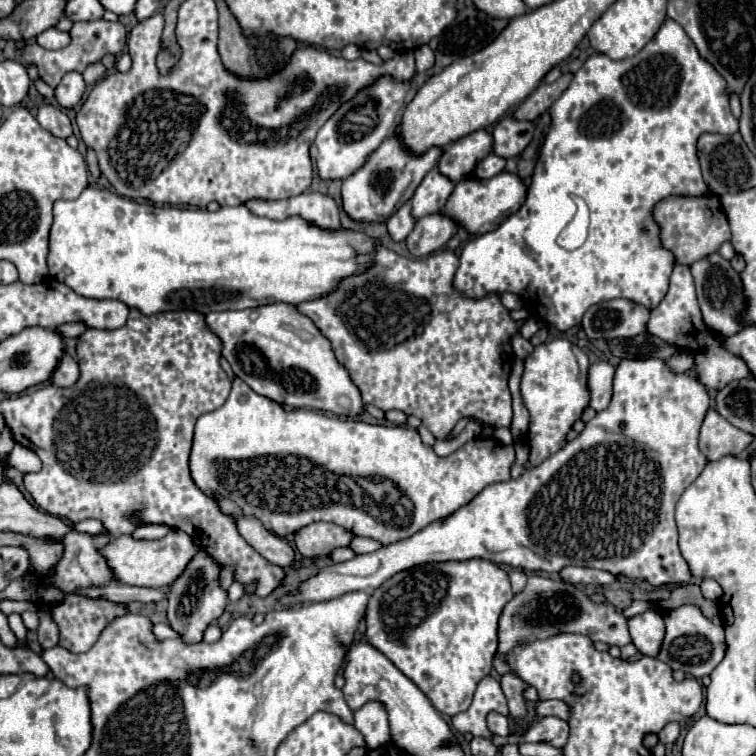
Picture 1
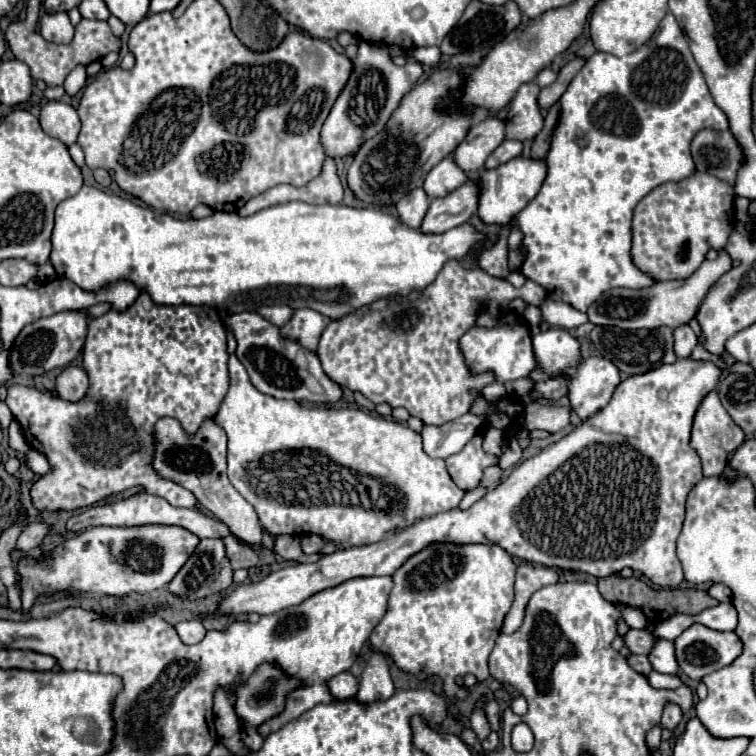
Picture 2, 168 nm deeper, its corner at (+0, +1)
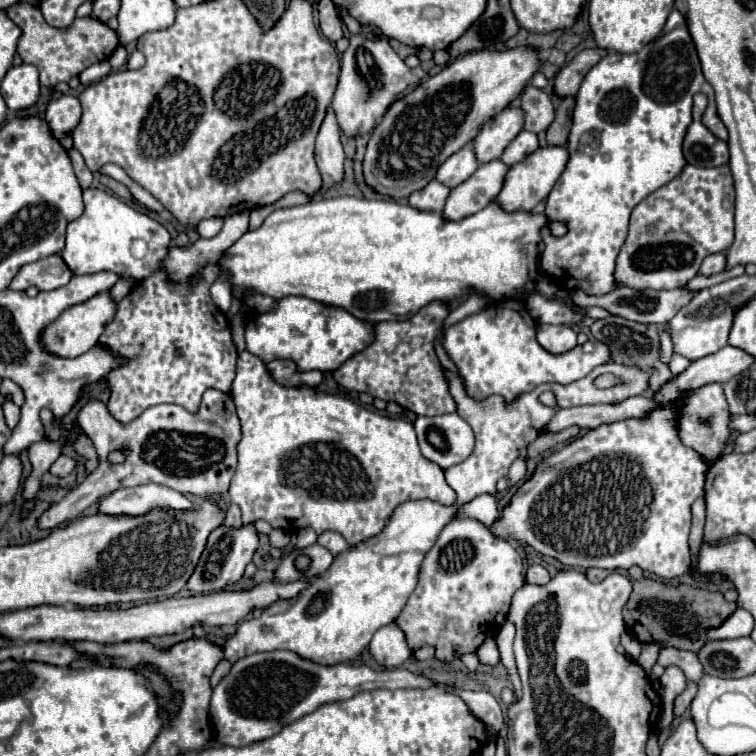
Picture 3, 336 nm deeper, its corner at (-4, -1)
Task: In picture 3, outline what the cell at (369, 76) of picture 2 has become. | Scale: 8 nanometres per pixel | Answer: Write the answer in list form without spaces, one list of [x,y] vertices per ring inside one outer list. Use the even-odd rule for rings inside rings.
[[[364,24],[360,34],[350,36],[348,40],[350,46],[342,54],[340,78],[332,98],[332,108],[336,112],[340,130],[346,136],[358,136],[366,134],[376,126],[378,118],[386,114],[388,106],[396,100],[398,92],[404,92],[411,84],[421,81],[427,73],[421,67],[408,68],[404,60],[400,60],[400,56],[388,44],[388,36],[384,36],[374,26]],[[370,36],[378,38],[378,42],[370,40]]]

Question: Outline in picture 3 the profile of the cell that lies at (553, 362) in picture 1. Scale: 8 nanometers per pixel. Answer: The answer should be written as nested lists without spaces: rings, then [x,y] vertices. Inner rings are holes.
[[[540,324],[538,326],[538,342],[548,352],[554,352],[554,354],[568,352],[576,346],[576,332],[570,326]]]

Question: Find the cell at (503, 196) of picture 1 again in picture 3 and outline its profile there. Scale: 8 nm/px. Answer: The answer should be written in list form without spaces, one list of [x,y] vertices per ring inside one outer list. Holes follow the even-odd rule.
[[[566,146],[538,148],[524,162],[518,162],[516,166],[510,168],[510,172],[506,174],[504,188],[498,194],[496,202],[500,202],[500,206],[504,206],[504,210],[532,210],[540,200],[544,200],[550,194],[552,186],[556,184],[556,180],[564,172],[566,162],[568,162]]]

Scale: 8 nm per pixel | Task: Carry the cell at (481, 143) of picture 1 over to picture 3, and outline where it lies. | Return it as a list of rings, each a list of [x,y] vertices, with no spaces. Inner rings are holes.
[[[504,108],[498,116],[488,120],[474,138],[474,152],[478,162],[500,158],[504,148],[520,134],[524,126],[524,112],[520,108]]]

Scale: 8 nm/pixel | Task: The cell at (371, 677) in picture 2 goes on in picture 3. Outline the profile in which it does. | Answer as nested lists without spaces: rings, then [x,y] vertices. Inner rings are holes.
[[[396,622],[380,628],[374,634],[370,642],[370,652],[384,668],[394,668],[412,656],[406,642],[406,634],[400,630],[400,626],[396,626]]]

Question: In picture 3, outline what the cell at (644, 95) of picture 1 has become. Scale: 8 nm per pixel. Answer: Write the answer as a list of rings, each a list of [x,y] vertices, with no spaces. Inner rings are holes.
[[[678,10],[670,12],[662,36],[646,44],[640,52],[610,52],[586,74],[576,94],[576,106],[572,114],[572,130],[568,136],[570,160],[556,186],[552,188],[546,204],[546,214],[552,220],[564,220],[570,228],[562,238],[554,238],[550,232],[544,232],[546,250],[542,254],[540,266],[560,282],[560,288],[582,288],[584,292],[596,296],[608,294],[614,288],[614,260],[624,244],[632,208],[636,202],[642,202],[648,194],[652,194],[652,190],[658,190],[664,186],[664,182],[676,178],[676,174],[680,174],[680,170],[686,166],[686,160],[682,156],[682,140],[686,128],[692,124],[692,98],[698,92],[708,96],[708,108],[702,114],[702,124],[706,128],[716,128],[716,134],[722,134],[726,140],[728,130],[718,118],[714,90],[702,76],[700,60],[688,32],[686,18]]]

